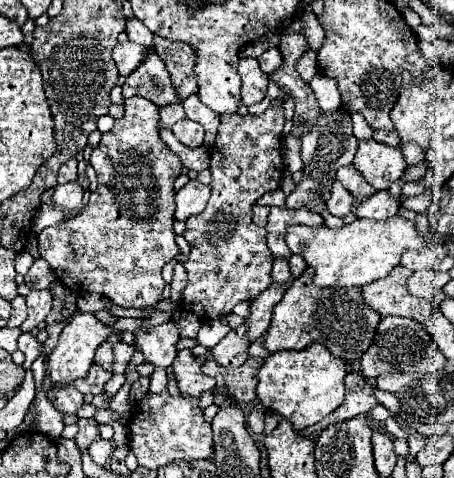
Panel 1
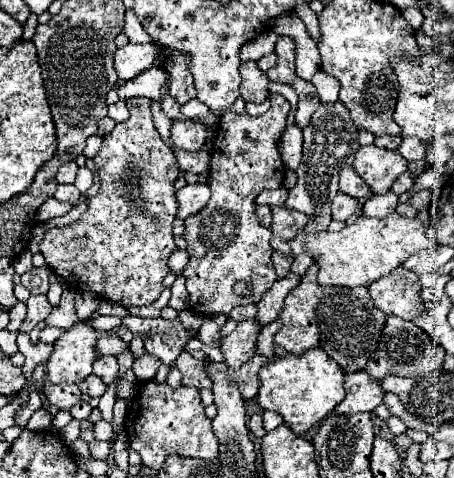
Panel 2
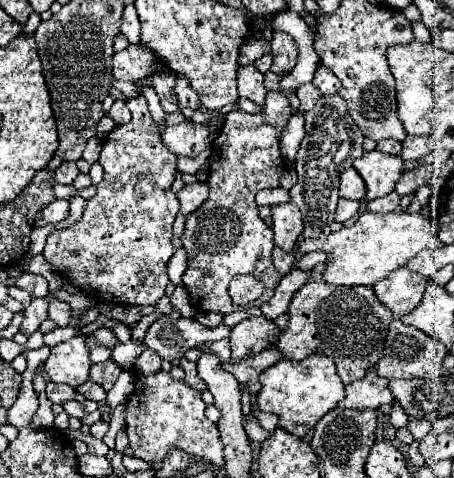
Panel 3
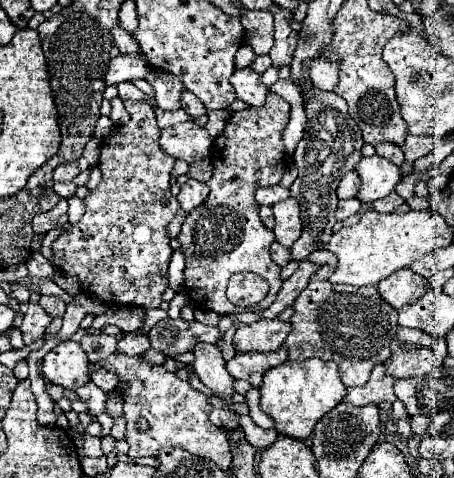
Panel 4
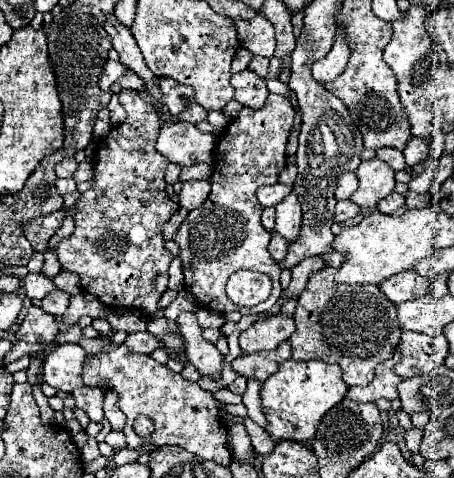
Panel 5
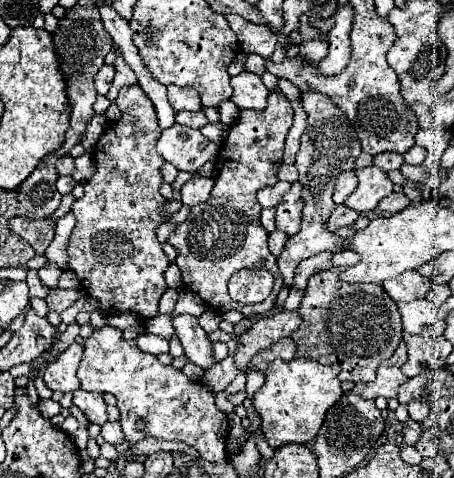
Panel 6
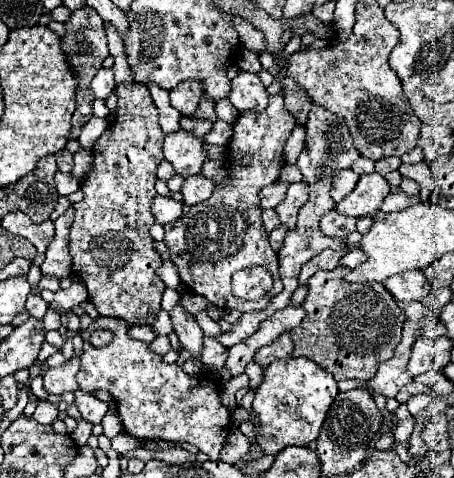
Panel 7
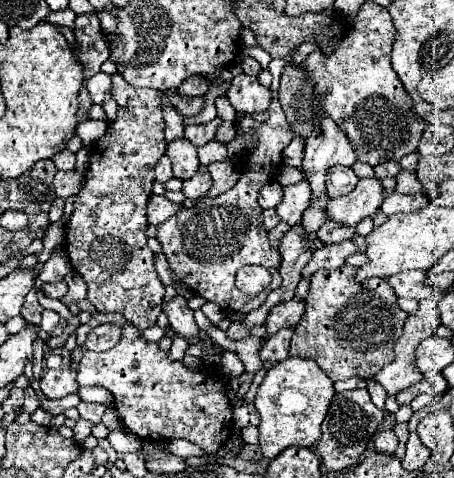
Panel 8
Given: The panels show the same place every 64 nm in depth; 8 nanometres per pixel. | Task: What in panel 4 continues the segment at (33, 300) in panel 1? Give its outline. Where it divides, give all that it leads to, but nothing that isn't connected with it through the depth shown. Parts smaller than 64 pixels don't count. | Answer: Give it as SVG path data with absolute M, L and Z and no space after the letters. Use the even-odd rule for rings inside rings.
M30 302L28 312L24 314L24 320L20 326L24 344L32 344L36 338L44 336L44 330L50 324L50 320L52 320L50 314L38 302Z

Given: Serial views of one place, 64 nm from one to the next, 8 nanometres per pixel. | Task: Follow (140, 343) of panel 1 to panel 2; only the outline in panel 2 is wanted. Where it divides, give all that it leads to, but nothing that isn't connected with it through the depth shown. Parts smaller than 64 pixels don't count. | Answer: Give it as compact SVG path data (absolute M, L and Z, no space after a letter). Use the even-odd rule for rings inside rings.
M99 316L96 319L90 318L88 320L91 326L94 326L97 330L108 331L117 326L126 326L132 330L132 334L138 334L142 340L144 340L144 348L148 354L160 358L162 364L174 364L174 360L178 358L178 354L182 352L184 344L192 338L180 320L162 320L162 318L152 318L152 320L146 320L146 318L138 318L138 316L126 316L126 318L118 318L115 316Z

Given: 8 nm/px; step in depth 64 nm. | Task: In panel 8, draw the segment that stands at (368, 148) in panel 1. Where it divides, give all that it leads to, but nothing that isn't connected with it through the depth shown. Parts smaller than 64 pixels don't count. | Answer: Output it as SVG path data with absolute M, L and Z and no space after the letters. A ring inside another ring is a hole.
M360 178L358 186L336 200L328 202L326 216L334 222L356 226L362 218L372 216L384 202L384 188L380 178Z

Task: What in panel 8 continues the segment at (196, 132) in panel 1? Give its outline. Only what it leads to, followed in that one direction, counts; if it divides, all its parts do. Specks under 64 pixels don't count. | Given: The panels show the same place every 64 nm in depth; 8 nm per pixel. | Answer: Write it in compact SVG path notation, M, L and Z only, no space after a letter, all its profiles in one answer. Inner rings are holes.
M176 138L176 140L168 142L168 146L166 146L166 156L172 160L174 176L180 178L180 180L186 180L186 178L194 176L196 170L200 168L198 148L192 146L190 140Z

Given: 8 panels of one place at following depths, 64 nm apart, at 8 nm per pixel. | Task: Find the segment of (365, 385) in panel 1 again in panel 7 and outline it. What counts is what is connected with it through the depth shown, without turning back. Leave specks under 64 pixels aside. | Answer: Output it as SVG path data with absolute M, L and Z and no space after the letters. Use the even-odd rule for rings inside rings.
M410 324L404 326L402 340L396 346L394 356L390 360L382 362L378 372L376 372L376 378L366 382L366 386L364 386L372 396L384 394L386 398L394 398L402 386L412 382L412 376L406 372L406 364L408 364L408 358L410 358L410 348L412 348L412 344L418 336L420 334L414 326L410 326Z

